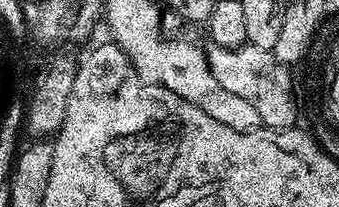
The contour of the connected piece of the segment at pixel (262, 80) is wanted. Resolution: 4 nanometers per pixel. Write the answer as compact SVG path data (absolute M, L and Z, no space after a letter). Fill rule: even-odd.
M208 44L205 52L209 71L213 71L217 83L229 91L229 95L238 95L253 107L257 107L260 122L269 129L289 129L296 124L291 104L291 88L296 82L286 65L275 58L274 52L256 45L242 45L240 49L226 49L220 45Z

